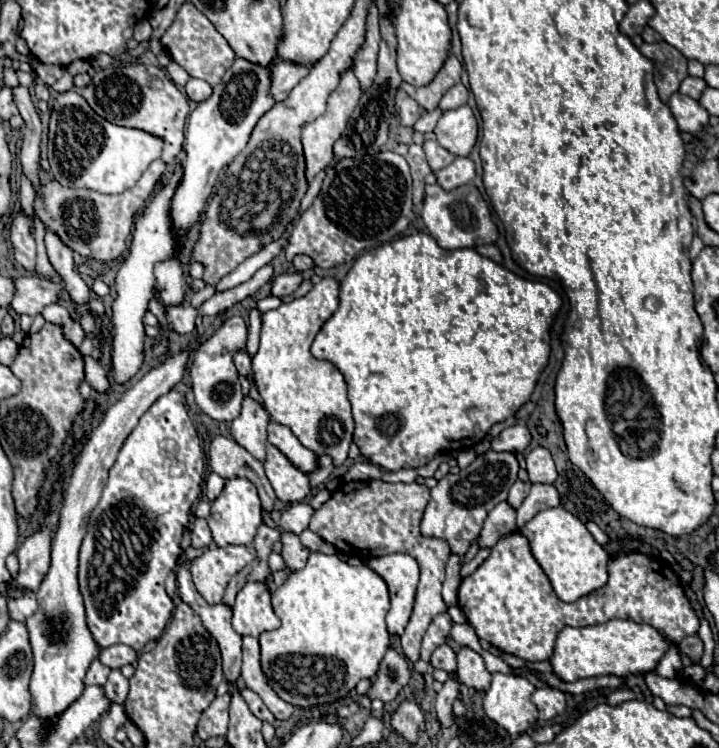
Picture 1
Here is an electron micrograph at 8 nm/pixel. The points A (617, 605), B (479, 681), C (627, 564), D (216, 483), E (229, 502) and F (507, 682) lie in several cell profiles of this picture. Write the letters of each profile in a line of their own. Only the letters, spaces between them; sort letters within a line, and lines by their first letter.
A C
B
D
E
F

